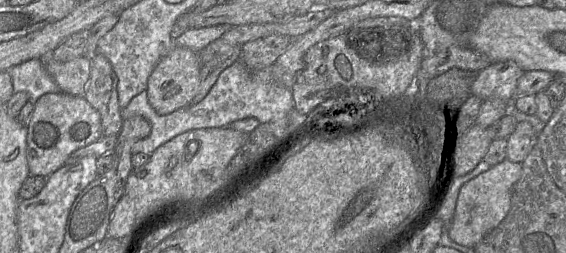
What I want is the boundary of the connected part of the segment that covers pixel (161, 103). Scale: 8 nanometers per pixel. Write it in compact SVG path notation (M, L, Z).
M176 46L156 65L148 79L147 96L150 105L160 115L170 114L191 104L201 83L199 54Z

